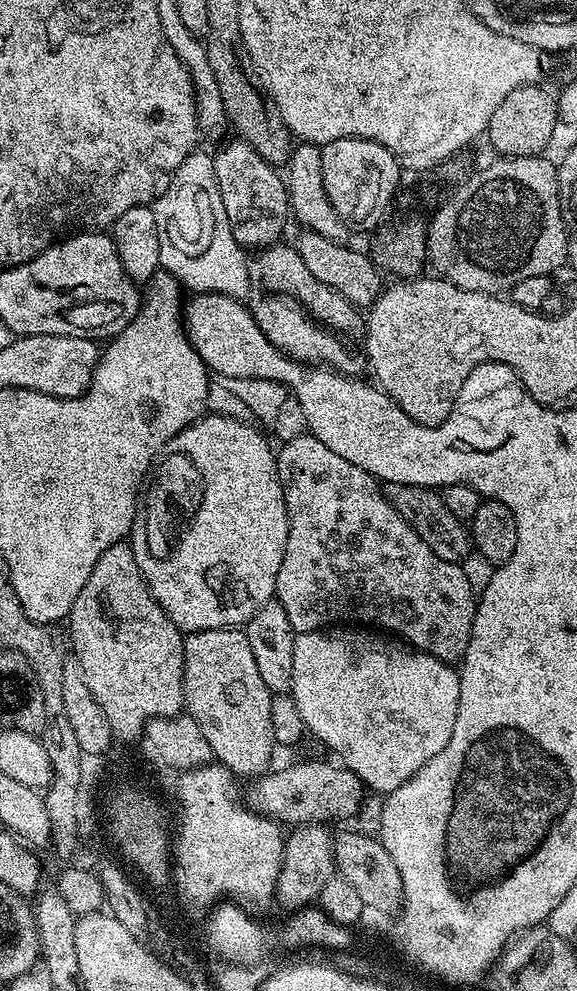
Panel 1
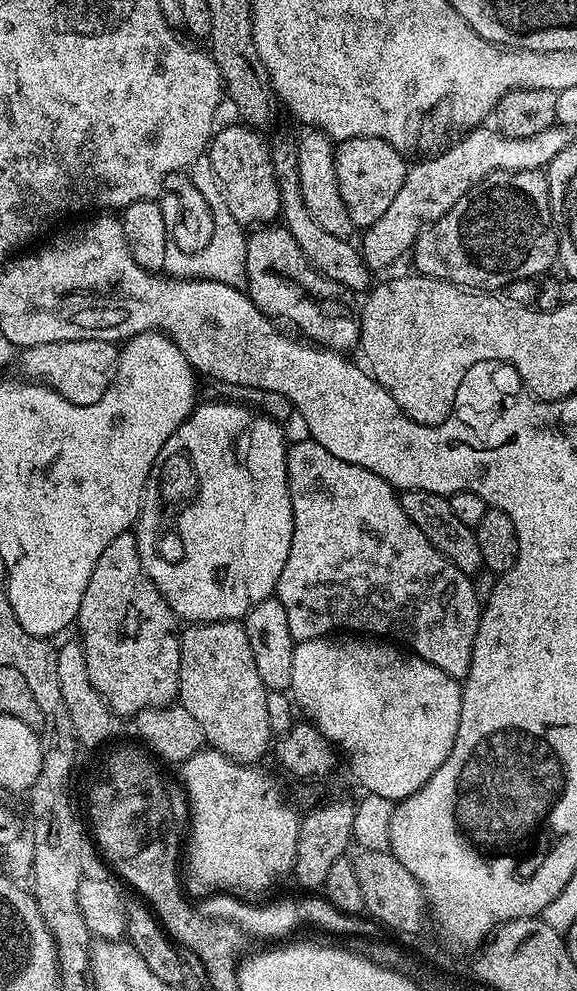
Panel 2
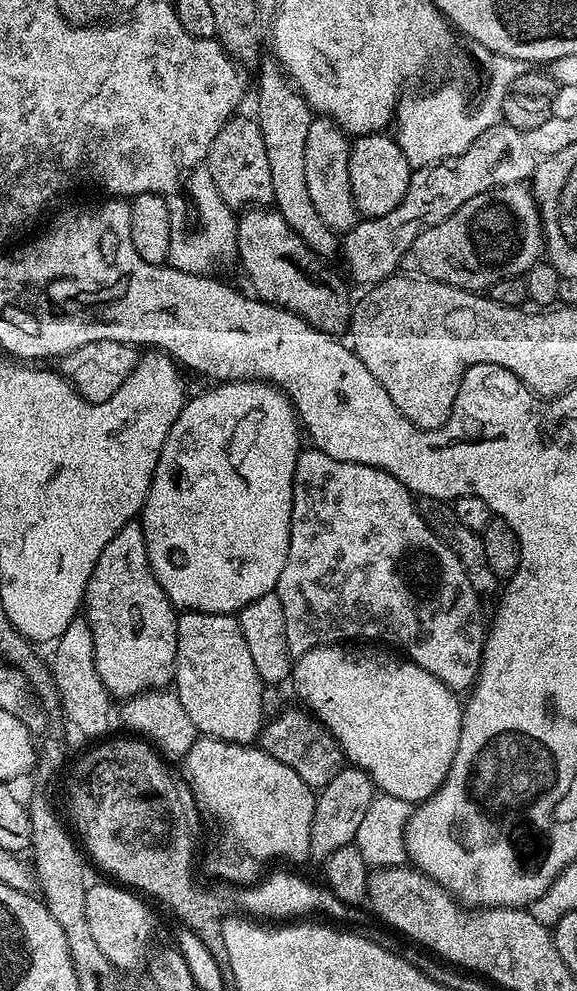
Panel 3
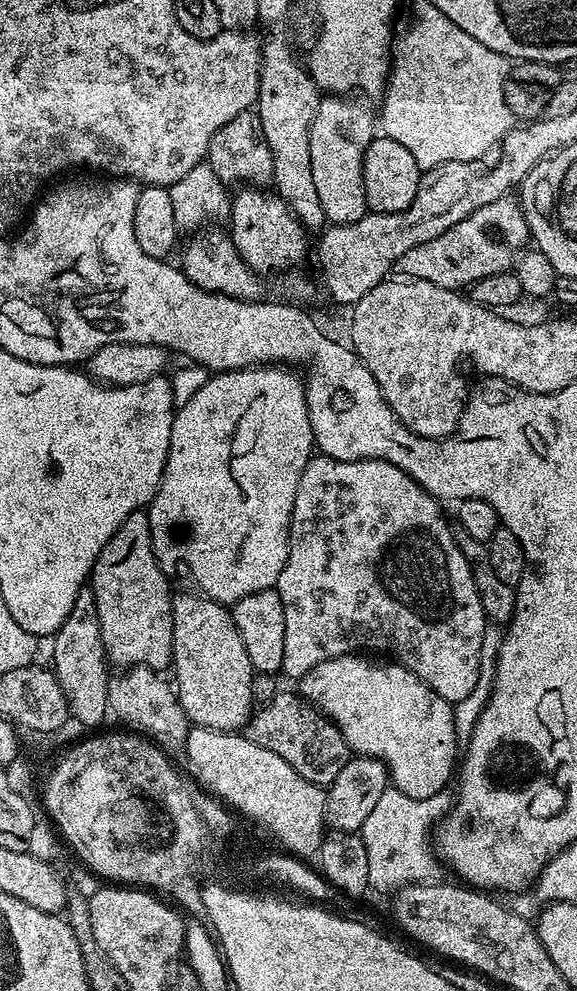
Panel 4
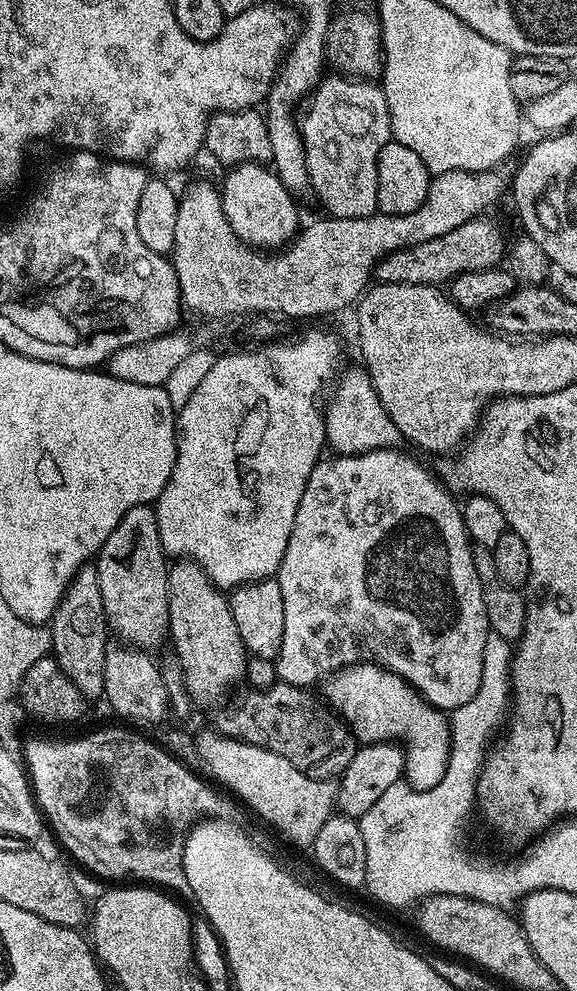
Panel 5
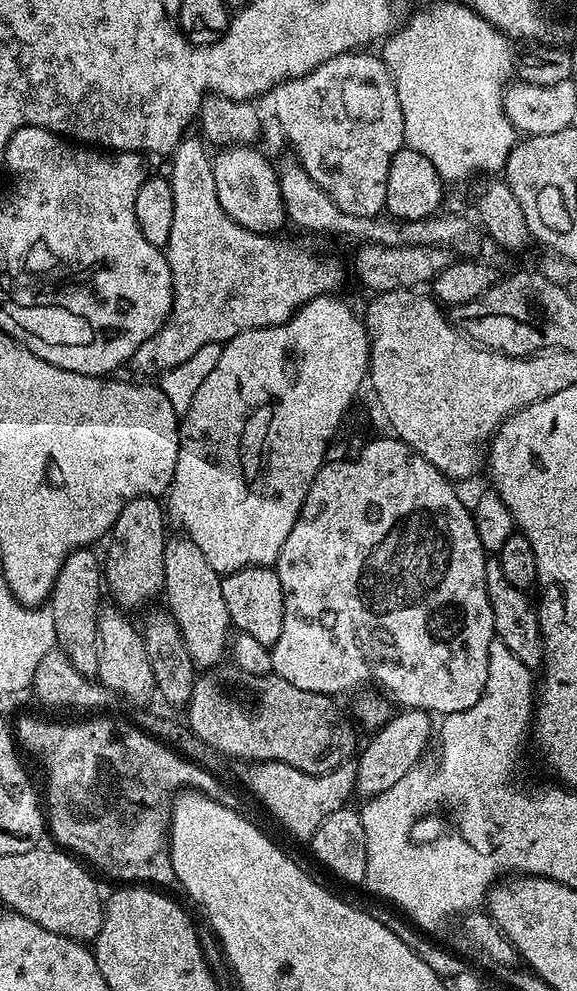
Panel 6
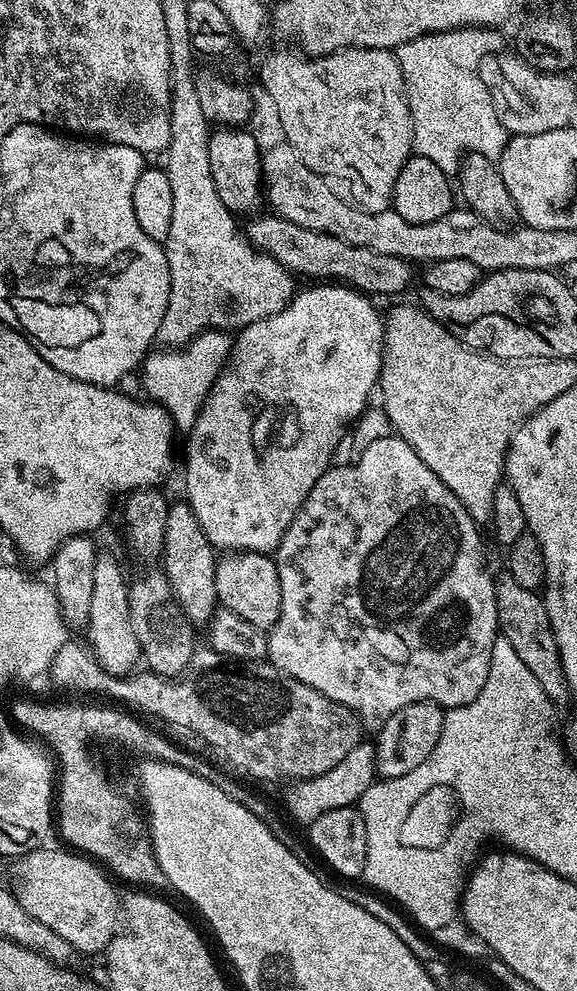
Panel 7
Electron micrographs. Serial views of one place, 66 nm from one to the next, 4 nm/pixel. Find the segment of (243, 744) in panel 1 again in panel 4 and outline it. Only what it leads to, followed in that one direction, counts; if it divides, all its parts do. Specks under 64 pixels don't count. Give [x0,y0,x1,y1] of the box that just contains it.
[172,591,252,733]

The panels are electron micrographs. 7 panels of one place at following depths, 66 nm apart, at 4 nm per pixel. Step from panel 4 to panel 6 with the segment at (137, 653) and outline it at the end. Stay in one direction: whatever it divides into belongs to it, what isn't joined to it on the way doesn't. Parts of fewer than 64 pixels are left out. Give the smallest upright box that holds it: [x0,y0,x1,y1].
[102,496,166,610]

